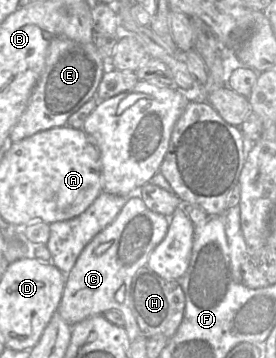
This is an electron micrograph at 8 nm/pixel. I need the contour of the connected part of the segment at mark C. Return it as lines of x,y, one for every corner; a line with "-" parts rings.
130,196
116,218
100,231
84,247
75,265
65,279
65,286
58,312
70,325
89,316
102,315
109,310
119,311
124,318
124,328
130,341
144,336
129,306
129,286
138,269
147,265
148,258
154,248
163,240
169,227
169,217
151,211
141,198

